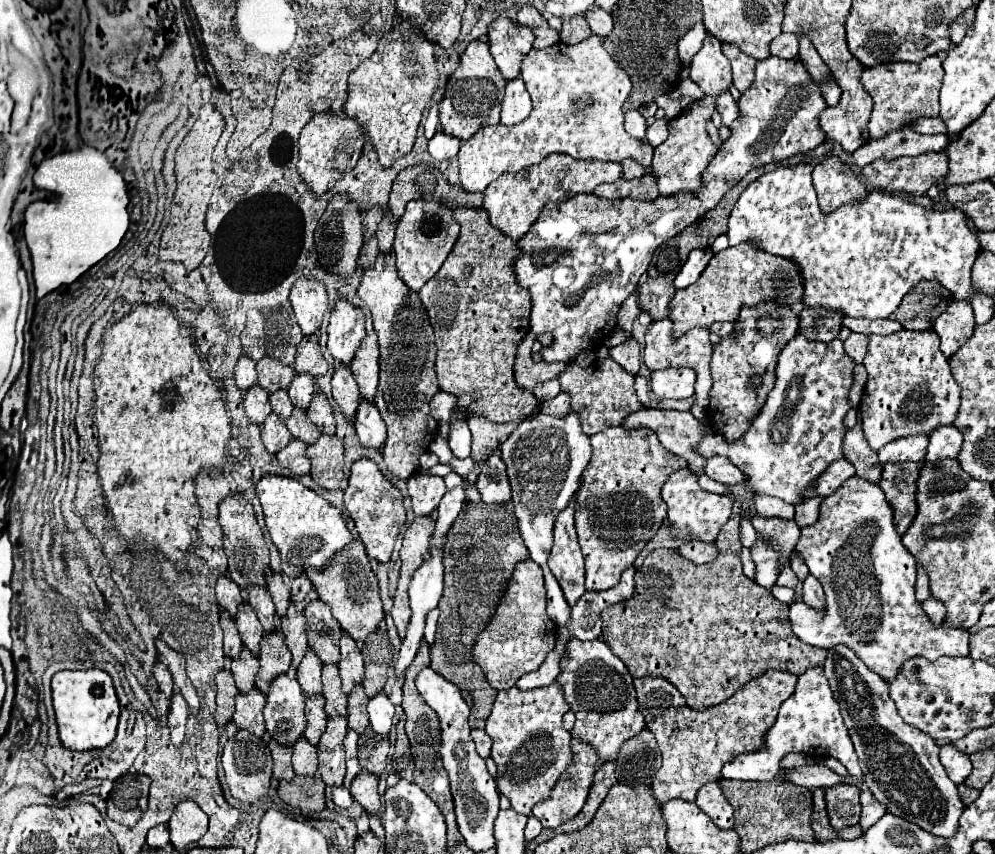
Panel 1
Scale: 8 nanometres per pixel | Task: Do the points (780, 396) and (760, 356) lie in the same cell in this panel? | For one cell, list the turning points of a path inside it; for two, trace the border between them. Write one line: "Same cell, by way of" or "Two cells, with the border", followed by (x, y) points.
Two cells, with the border (759, 414), (765, 406), (769, 391), (773, 390), (777, 382), (775, 371), (778, 358), (786, 345)

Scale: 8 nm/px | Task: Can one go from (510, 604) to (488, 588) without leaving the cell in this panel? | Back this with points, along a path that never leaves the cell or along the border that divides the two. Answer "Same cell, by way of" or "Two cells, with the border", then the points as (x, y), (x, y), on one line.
Two cells, with the border (489, 623), (493, 615), (495, 615), (495, 611), (497, 611), (497, 607), (503, 595), (505, 595), (509, 581), (513, 578), (514, 573)

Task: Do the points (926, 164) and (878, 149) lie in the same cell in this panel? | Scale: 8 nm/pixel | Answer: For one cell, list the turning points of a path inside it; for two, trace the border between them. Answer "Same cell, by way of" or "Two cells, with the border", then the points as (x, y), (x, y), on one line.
Two cells, with the border (862, 168), (877, 159), (891, 160), (904, 156), (921, 156), (930, 152), (940, 153), (945, 150)

